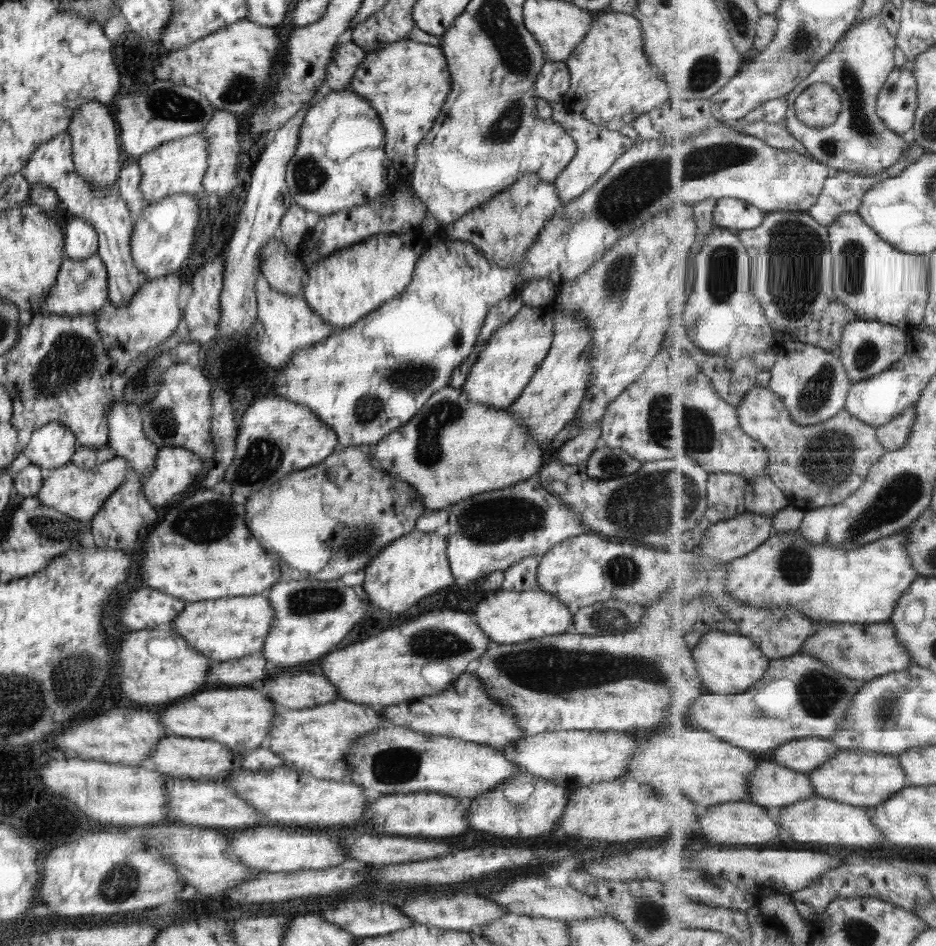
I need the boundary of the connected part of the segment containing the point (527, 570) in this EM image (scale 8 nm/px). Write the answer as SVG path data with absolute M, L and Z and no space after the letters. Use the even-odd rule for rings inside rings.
M526 556L503 572L503 582L500 589L507 591L527 591L536 588L536 568L540 556Z

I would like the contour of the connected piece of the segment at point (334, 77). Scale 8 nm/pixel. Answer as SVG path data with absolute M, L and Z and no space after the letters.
M348 38L340 40L331 53L326 64L324 80L331 91L350 90L350 80L357 67L362 63L365 52Z

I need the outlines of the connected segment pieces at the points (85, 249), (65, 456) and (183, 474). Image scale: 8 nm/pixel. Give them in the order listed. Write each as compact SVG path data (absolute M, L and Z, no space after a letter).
M69 217L64 220L64 252L72 261L80 261L98 252L98 238L93 227L82 218Z
M53 421L34 430L31 433L29 442L21 448L21 453L30 460L31 465L51 470L53 468L61 468L65 463L69 462L76 447L72 432L65 425Z
M161 447L158 449L154 469L148 474L134 474L128 464L128 478L139 480L142 493L153 506L171 506L191 489L191 484L201 476L205 461L196 454L181 447Z

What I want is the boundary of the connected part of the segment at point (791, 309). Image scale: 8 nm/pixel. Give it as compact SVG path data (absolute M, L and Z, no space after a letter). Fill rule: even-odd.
M773 211L761 226L739 232L750 255L754 258L753 290L759 297L765 314L780 343L793 339L838 351L845 327L860 316L840 301L834 289L834 254L832 253L831 226L821 224L810 212Z

